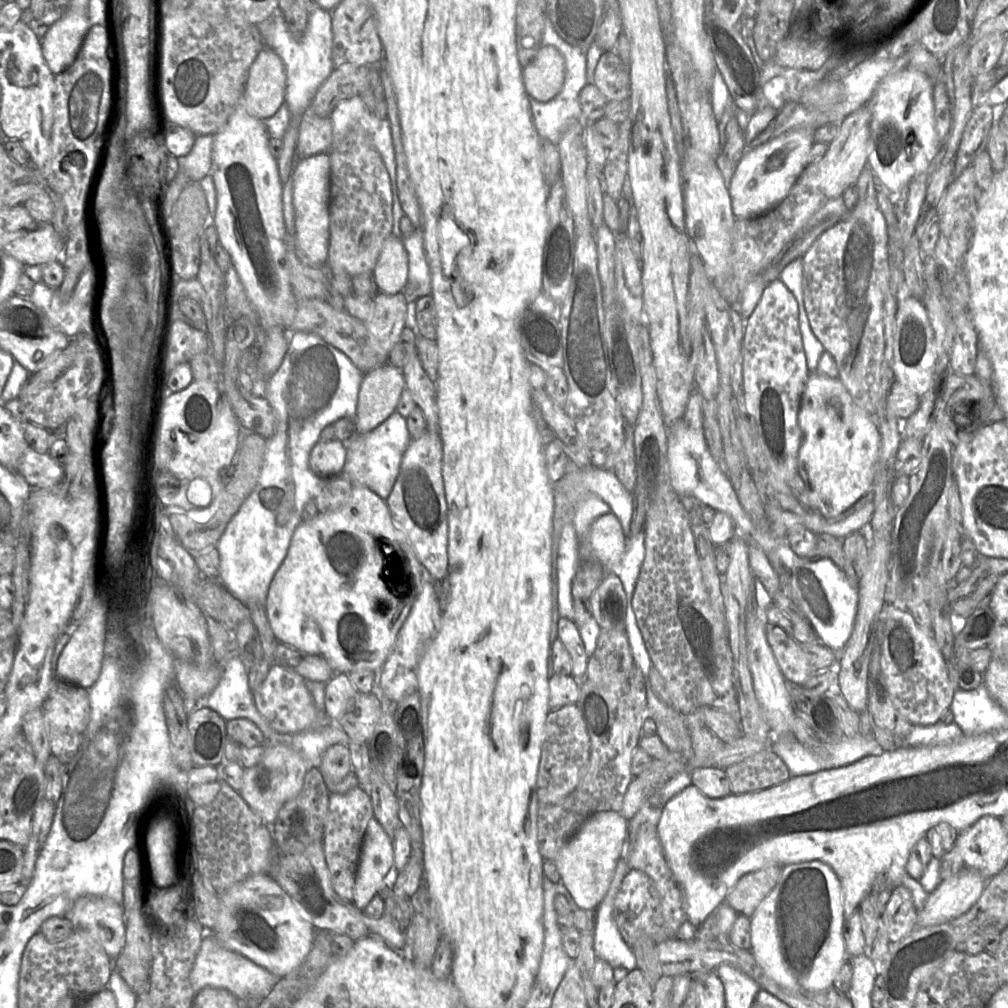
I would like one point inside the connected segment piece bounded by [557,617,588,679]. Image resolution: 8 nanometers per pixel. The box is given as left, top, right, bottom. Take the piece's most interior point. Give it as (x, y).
(567, 631)

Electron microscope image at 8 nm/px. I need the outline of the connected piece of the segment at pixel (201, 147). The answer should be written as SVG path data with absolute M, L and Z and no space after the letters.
M196 135L194 144L190 152L182 157L178 157L179 173L184 173L192 181L200 181L210 173L211 150L213 135Z

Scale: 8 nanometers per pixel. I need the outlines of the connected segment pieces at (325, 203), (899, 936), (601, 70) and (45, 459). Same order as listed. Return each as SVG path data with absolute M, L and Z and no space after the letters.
M328 152L297 160L291 178L297 244L312 263L325 264L330 234L330 157Z
M900 885L892 890L881 919L891 942L902 940L917 928L917 909L909 889Z
M605 51L599 58L594 85L608 101L629 100L630 70L615 51Z
M28 446L18 462L16 473L21 475L31 488L58 486L64 479L64 468L49 453L38 453Z

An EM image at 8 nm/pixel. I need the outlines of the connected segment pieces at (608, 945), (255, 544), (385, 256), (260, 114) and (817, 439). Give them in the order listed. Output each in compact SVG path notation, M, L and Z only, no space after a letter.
M627 848L626 852L624 852L624 856L621 856L617 862L616 869L614 872L613 879L611 881L610 887L604 896L602 902L594 911L593 920L594 920L594 953L595 957L605 960L608 962L611 967L623 967L628 971L632 971L637 968L636 959L633 952L627 946L625 941L623 940L613 918L613 908L614 908L614 900L618 890L620 888L621 882L625 875L629 872L630 868L627 865L625 859L627 855Z
M304 331L289 333L285 357L266 384L264 398L275 412L276 428L274 434L266 438L267 446L260 476L255 488L230 519L216 544L220 558L218 580L241 602L260 603L265 606L270 583L287 554L295 529L302 522L302 509L308 501L314 500L325 480L328 480L316 476L311 471L310 452L326 426L344 417L355 420L363 376L343 352L319 336Z
M393 234L385 240L373 270L379 292L402 292L408 282L408 254L400 238Z
M264 47L250 67L238 105L250 116L264 121L284 104L285 92L285 65L275 51Z
M812 372L809 374L809 378L802 394L800 409L798 412L798 425L803 434L803 440L798 454L798 471L801 476L805 486L809 491L809 499L811 499L810 510L816 510L825 518L833 518L841 513L847 511L852 507L860 498L862 498L873 485L875 470L877 467L878 460L880 458L881 451L881 436L877 425L873 417L868 414L864 409L859 407L852 399L851 395L843 385L843 383L838 378L830 378L819 372Z

